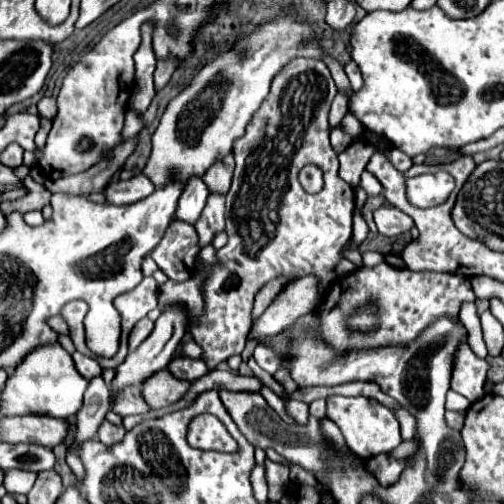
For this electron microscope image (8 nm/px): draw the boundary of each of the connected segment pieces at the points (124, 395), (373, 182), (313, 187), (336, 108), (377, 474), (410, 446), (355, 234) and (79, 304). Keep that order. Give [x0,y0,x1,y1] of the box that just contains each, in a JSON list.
[[112,386,150,416],[360,170,382,196],[300,166,322,194],[330,94,346,126],[366,456,408,486],[390,438,416,458],[352,210,368,244],[62,300,92,358]]

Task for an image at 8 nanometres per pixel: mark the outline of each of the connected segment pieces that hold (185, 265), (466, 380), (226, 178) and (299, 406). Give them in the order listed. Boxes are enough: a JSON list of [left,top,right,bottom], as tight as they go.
[[152,220,198,282],[450,340,488,402],[202,154,234,194],[286,400,308,424]]

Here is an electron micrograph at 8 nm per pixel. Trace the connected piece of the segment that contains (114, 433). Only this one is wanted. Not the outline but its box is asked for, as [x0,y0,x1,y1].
[98,420,126,446]

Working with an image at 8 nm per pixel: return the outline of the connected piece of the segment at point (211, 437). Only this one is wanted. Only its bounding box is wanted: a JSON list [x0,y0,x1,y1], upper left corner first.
[188,414,238,452]

